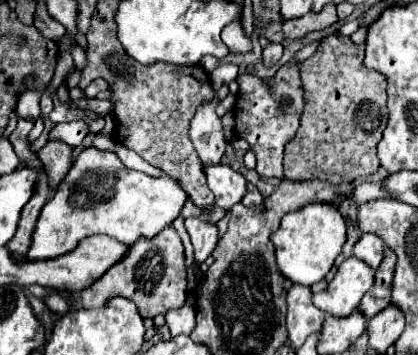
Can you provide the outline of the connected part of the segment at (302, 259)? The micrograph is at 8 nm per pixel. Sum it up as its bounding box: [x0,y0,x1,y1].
[270,203,346,285]

